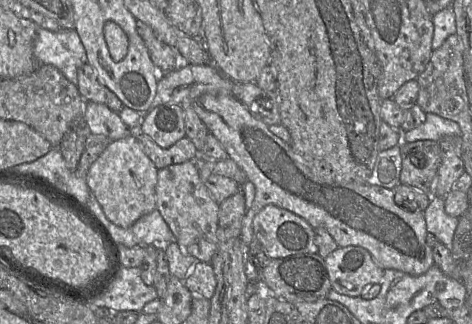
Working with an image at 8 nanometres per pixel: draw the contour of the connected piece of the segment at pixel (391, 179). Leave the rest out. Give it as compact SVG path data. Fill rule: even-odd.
M400 145L379 151L375 166L367 183L395 189L400 184L402 158Z

